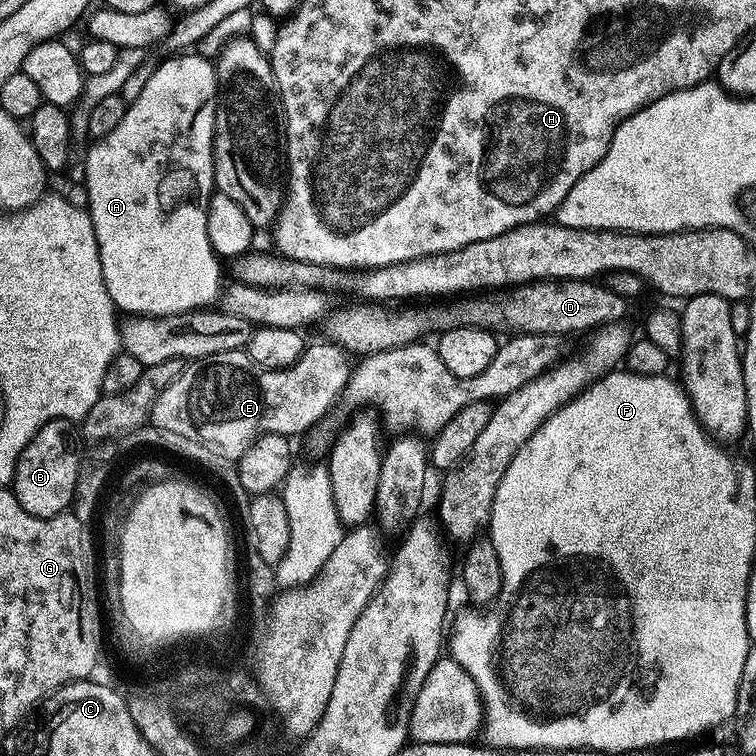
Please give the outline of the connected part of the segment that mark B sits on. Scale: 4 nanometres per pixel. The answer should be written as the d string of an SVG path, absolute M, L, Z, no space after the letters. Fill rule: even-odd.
M67 420L46 422L30 438L16 463L11 490L18 498L22 510L38 518L50 518L73 507L81 461L76 460L71 446L68 445L68 435L71 434L72 428L73 425Z

